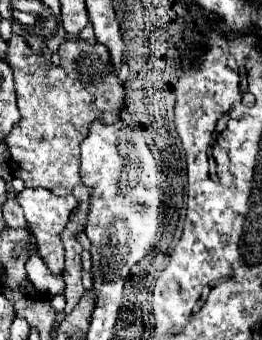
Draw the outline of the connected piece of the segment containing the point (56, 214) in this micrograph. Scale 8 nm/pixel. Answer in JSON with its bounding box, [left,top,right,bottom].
[16,189,76,273]

